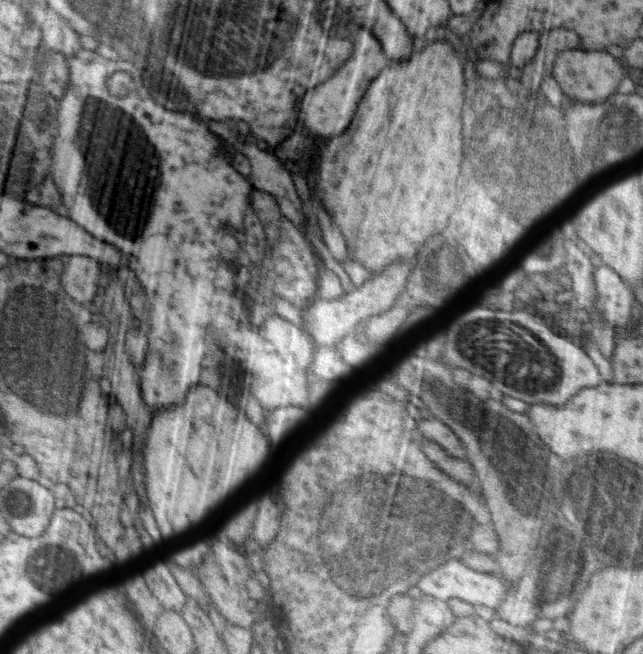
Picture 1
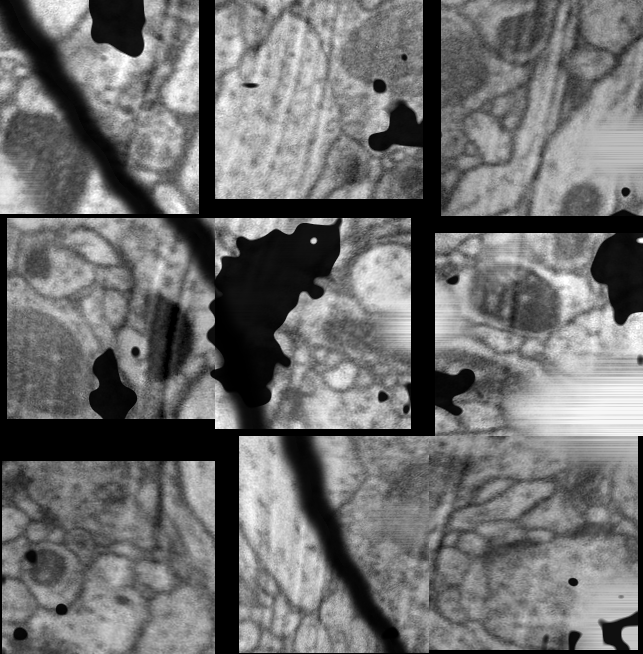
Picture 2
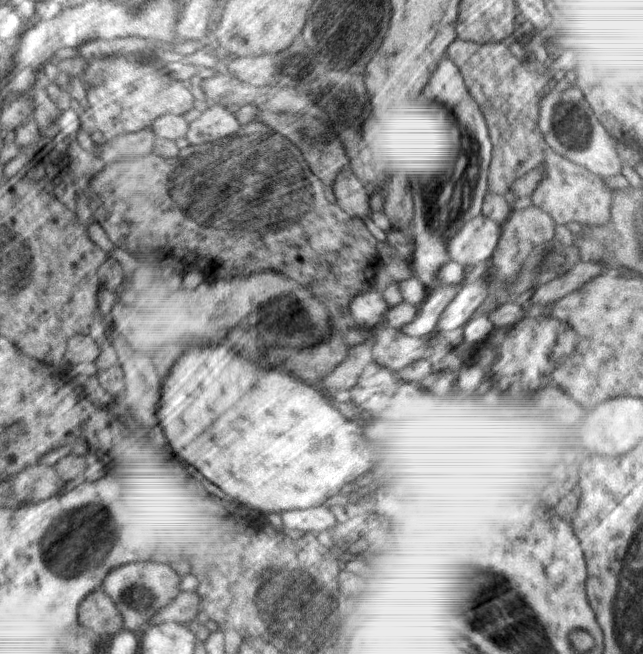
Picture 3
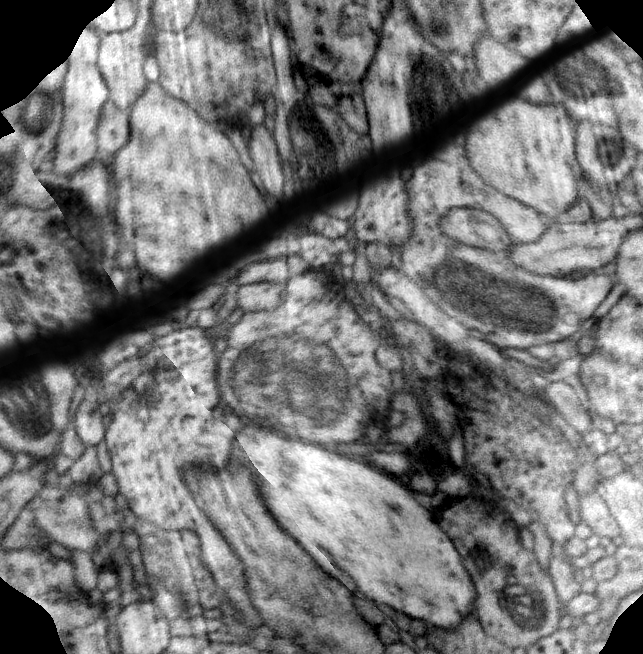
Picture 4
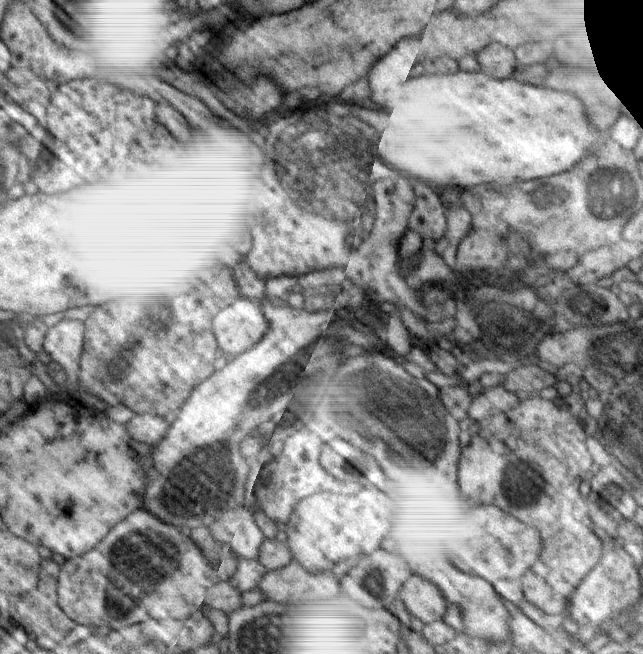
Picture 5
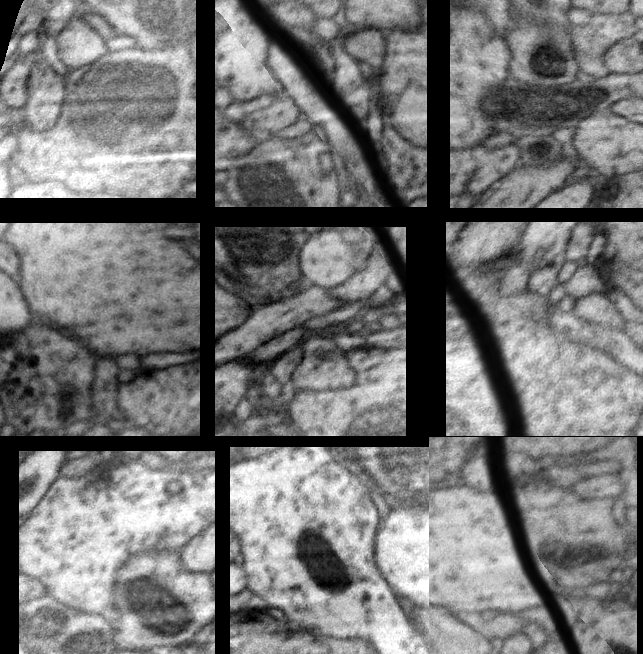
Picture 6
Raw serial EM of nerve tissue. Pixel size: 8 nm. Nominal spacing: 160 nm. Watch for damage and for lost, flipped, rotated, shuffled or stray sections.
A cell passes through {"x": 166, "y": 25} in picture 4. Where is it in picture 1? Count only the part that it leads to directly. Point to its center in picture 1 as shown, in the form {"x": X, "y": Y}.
{"x": 549, "y": 44}

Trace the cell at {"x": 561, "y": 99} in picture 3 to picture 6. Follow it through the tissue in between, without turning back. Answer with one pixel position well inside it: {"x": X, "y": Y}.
{"x": 284, "y": 112}

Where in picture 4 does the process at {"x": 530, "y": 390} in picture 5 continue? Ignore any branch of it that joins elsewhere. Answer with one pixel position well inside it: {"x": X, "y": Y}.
{"x": 562, "y": 395}

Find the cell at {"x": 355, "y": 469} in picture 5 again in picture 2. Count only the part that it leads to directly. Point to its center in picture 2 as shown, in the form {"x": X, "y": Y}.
{"x": 480, "y": 416}

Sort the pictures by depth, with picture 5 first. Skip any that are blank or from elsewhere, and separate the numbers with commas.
5, 4, 6, 2, 1, 3

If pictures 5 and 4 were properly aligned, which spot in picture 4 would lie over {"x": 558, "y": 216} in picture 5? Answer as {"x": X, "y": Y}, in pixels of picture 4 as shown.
{"x": 509, "y": 552}

